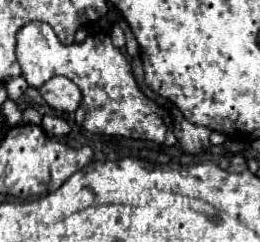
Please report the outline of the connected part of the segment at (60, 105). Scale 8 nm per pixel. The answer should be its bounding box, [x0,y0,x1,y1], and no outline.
[40,77,82,113]

